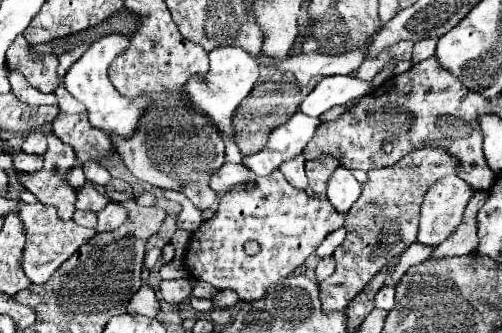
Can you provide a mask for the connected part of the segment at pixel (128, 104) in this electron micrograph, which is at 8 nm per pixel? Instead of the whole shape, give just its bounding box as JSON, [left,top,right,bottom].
[63,35,151,139]

